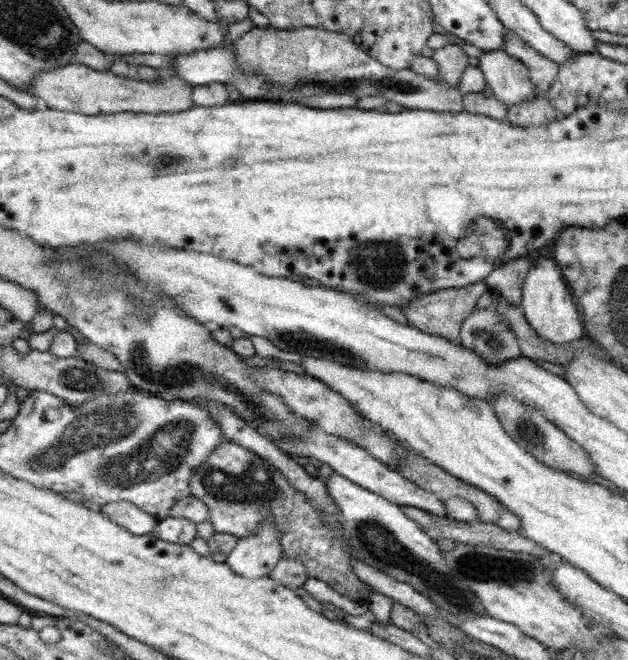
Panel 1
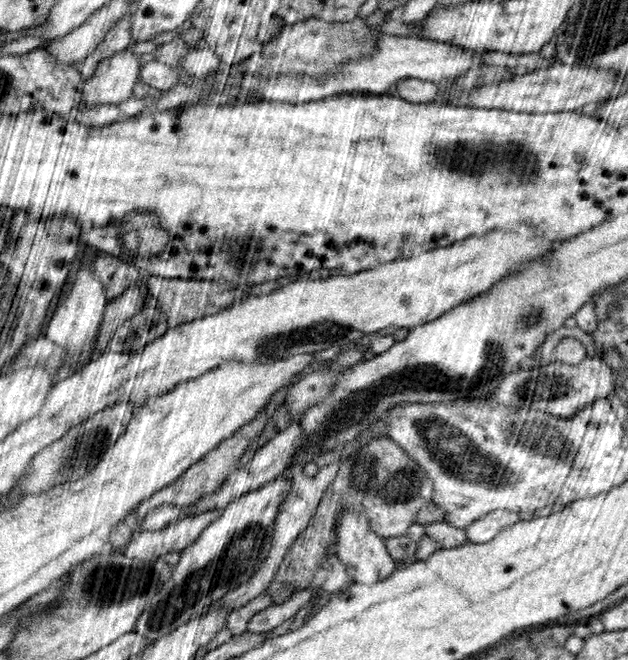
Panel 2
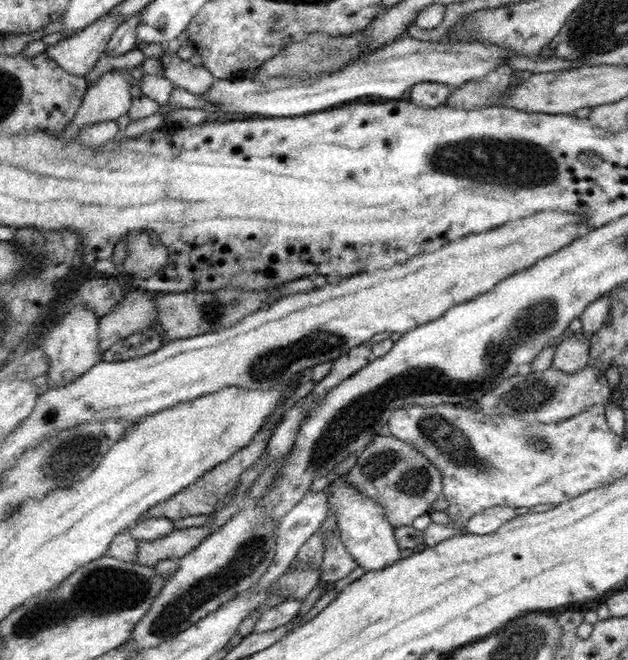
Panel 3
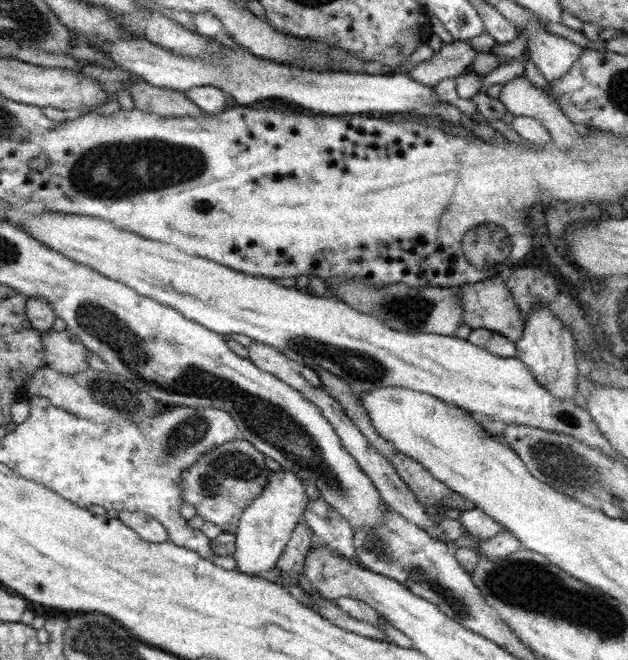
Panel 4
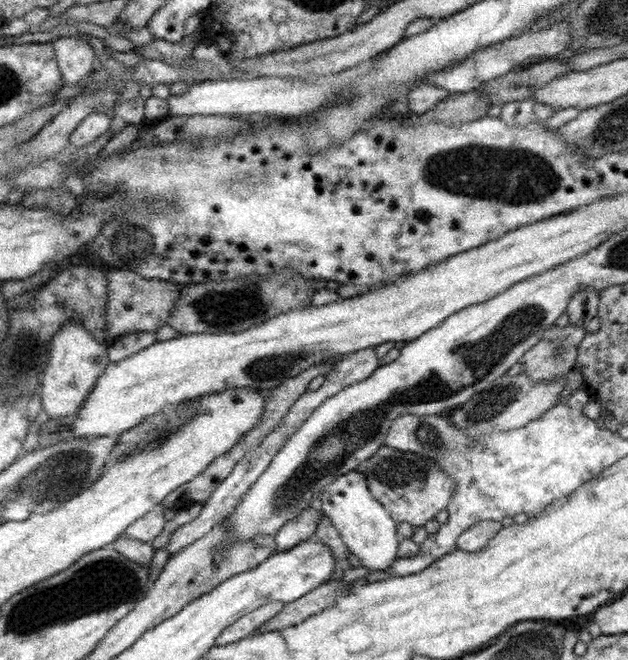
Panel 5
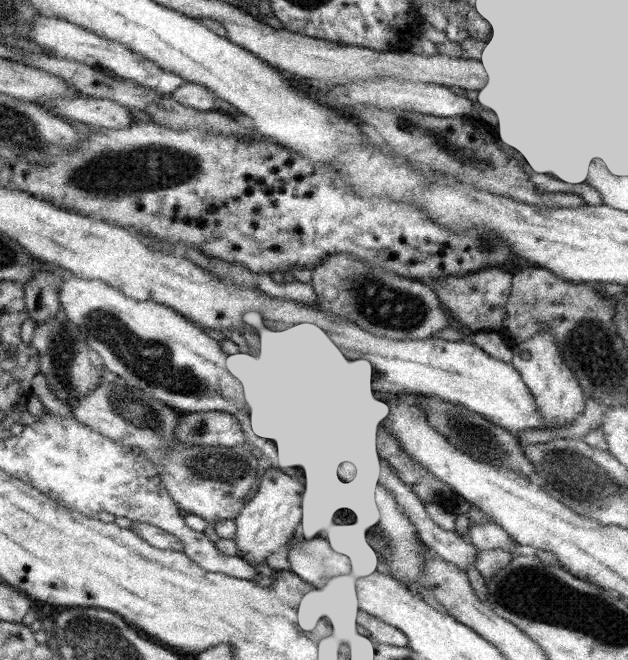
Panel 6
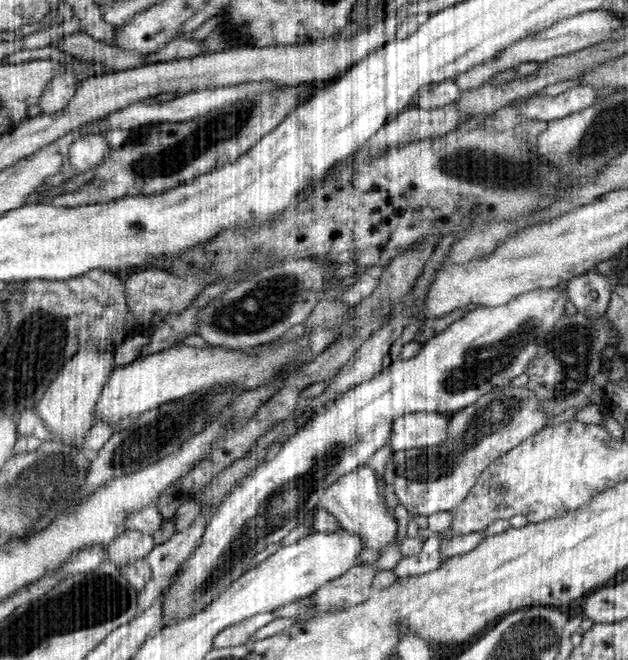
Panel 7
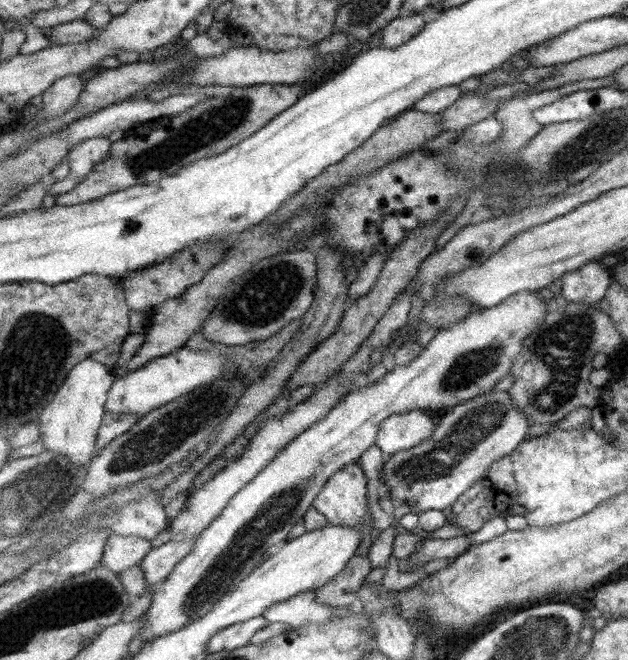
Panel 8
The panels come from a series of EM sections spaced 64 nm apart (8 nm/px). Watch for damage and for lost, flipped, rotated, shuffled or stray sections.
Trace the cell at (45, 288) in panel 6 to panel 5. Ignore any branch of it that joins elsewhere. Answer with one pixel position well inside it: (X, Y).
(583, 307)

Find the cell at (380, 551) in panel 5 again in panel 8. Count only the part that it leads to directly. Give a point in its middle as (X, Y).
(342, 501)

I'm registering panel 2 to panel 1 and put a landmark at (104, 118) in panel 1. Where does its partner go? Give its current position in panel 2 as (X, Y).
(522, 117)

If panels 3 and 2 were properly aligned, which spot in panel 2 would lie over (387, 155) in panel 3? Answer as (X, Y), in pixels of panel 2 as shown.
(385, 152)

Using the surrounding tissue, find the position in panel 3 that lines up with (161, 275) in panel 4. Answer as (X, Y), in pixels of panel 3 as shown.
(467, 271)

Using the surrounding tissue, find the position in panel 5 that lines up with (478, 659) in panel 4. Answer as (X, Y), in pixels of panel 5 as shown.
(151, 654)

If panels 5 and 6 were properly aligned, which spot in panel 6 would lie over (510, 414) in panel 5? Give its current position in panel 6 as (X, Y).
(107, 415)

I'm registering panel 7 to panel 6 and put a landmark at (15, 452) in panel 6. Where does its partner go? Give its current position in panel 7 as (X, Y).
(616, 451)

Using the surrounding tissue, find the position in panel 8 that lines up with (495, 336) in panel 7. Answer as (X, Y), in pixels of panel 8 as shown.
(487, 335)

